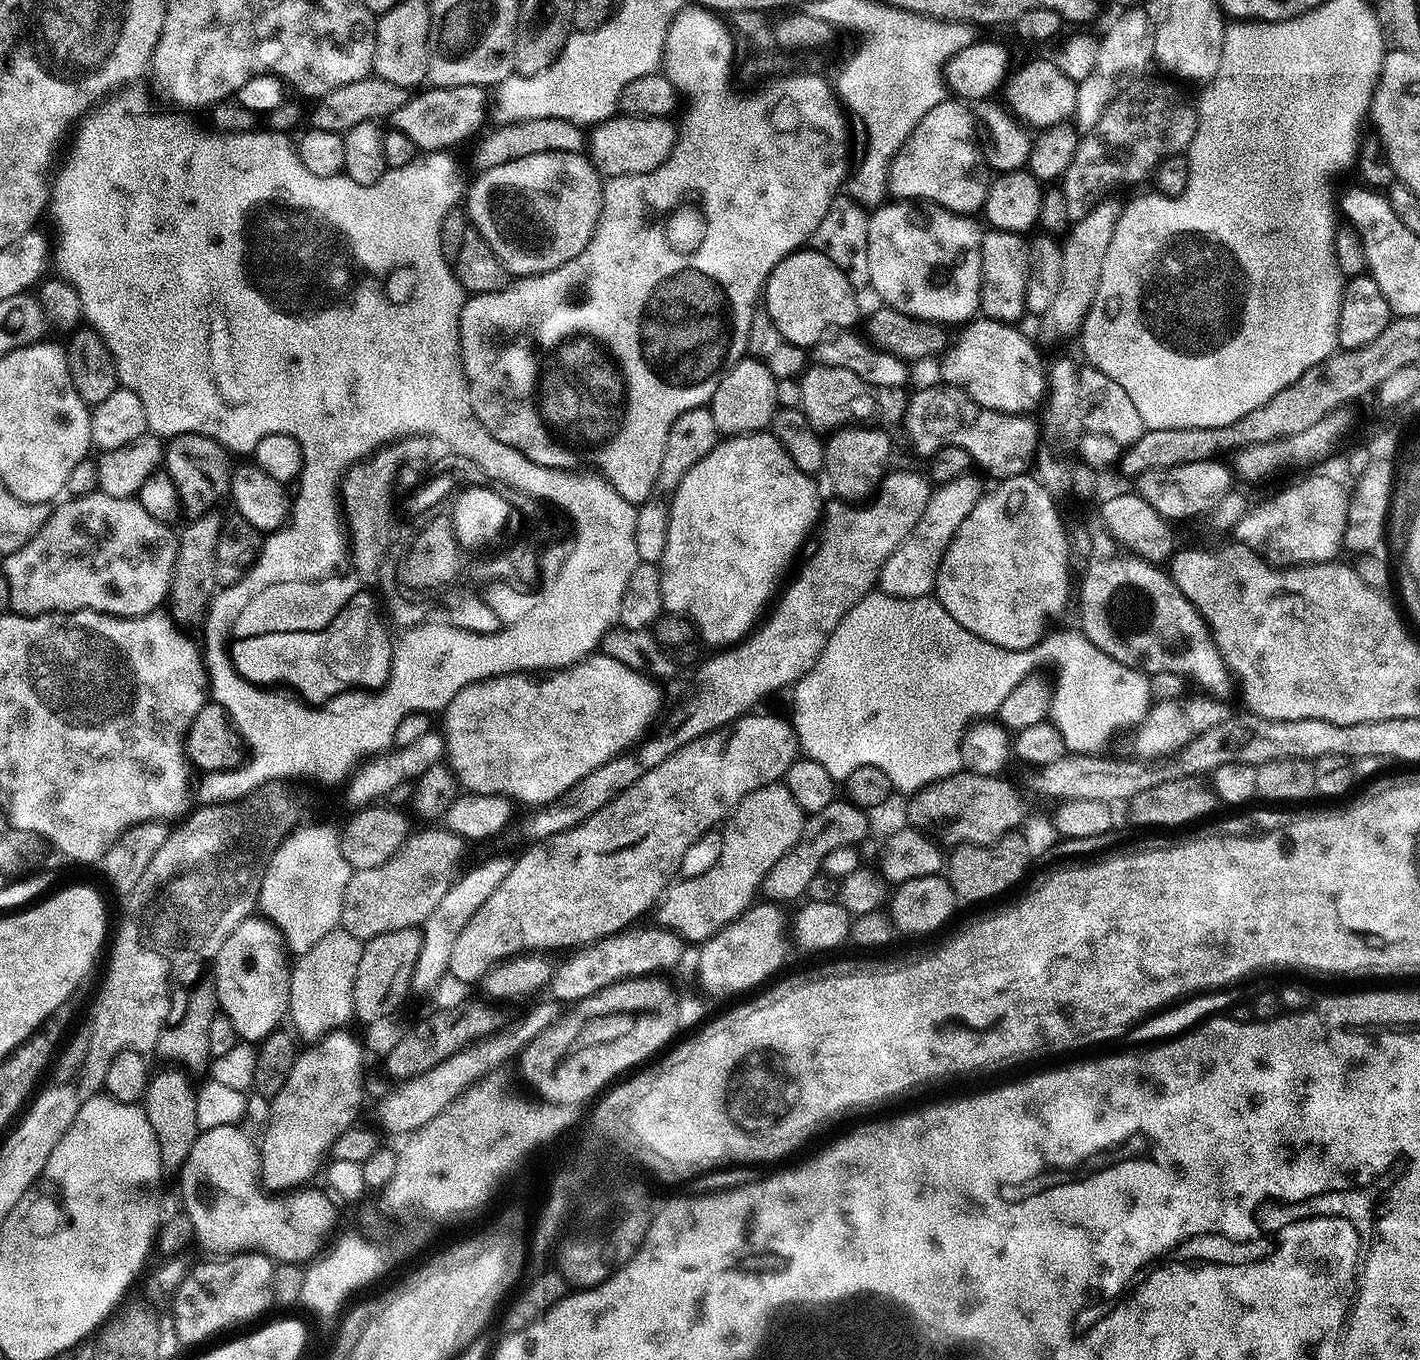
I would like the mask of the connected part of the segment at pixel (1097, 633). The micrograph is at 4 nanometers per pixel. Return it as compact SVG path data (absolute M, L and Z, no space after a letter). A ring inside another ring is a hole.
M1098 514L1093 515L1093 520L1086 524L1090 534L1090 558L1083 565L1084 581L1079 581L1078 596L1080 592L1080 624L1084 637L1098 650L1110 654L1118 662L1131 668L1137 668L1145 674L1167 674L1170 676L1183 676L1197 680L1203 691L1208 694L1220 694L1230 684L1228 665L1224 663L1216 643L1212 637L1212 629L1200 617L1198 610L1178 590L1171 575L1163 567L1151 564L1125 552L1117 544L1115 538L1104 527L1104 520Z

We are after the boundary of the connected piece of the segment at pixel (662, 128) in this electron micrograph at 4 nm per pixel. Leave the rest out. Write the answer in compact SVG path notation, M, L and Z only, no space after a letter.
M617 114L590 132L590 159L601 177L633 176L658 170L675 150L678 128L668 118L638 118Z

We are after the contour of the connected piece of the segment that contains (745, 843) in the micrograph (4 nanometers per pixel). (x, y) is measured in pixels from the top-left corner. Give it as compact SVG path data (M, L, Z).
M783 782L767 784L746 794L746 798L738 802L738 806L723 825L724 841L720 844L720 857L705 872L700 872L697 876L688 876L685 880L677 879L664 889L664 895L654 908L655 923L671 932L677 932L686 942L703 942L710 939L715 932L723 930L727 924L738 919L747 908L752 907L774 862L778 862L778 858L782 858L782 854L786 854L798 842L805 819L805 812L800 809L798 802L794 802L794 794L790 794L790 790Z

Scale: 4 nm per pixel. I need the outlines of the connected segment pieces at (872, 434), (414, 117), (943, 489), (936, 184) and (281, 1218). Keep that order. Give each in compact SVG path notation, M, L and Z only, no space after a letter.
M845 426L835 429L824 446L824 472L832 483L837 497L852 502L866 492L875 491L889 471L888 459L892 456L892 440L880 428L872 426Z
M478 84L474 86L454 86L453 88L437 88L432 86L429 89L429 92L417 91L415 94L409 95L406 106L401 106L399 110L394 110L394 114L390 117L391 127L395 131L406 134L406 138L410 138L410 142L414 142L414 146L421 153L443 152L455 149L455 144L460 144L467 136L475 134L476 130L483 124L484 116L486 120L486 115L490 110L489 93L487 96L484 93L487 91Z
M969 474L956 478L954 482L941 484L933 491L930 502L926 504L926 510L922 518L918 518L914 530L910 530L910 534L902 538L902 546L898 546L898 550L894 550L890 558L886 558L880 571L879 591L899 600L909 600L927 596L935 589L940 563L954 534L958 534L958 526L966 522L970 510L974 510L974 506L978 506L980 501L982 487L980 488L979 478L981 479L979 475Z
M946 98L910 134L902 146L892 166L890 192L893 197L904 202L931 202L941 208L961 214L976 214L983 209L984 199L988 193L990 169L984 162L978 143L978 125L973 109L967 103L956 98Z
M235 1124L203 1129L196 1137L194 1146L190 1146L190 1154L186 1154L178 1169L180 1192L184 1195L182 1212L190 1218L195 1239L198 1244L200 1240L201 1246L208 1254L235 1254L259 1250L281 1264L300 1264L303 1256L315 1257L325 1247L324 1239L336 1220L336 1210L332 1206L333 1197L324 1190L300 1190L291 1195L291 1200L265 1194L260 1183L260 1154L257 1145L242 1129L243 1127Z

